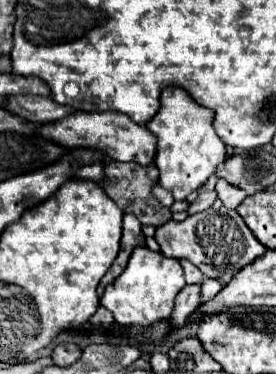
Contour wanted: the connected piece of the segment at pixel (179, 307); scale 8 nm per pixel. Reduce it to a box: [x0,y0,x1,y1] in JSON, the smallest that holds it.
[171,286,199,328]

